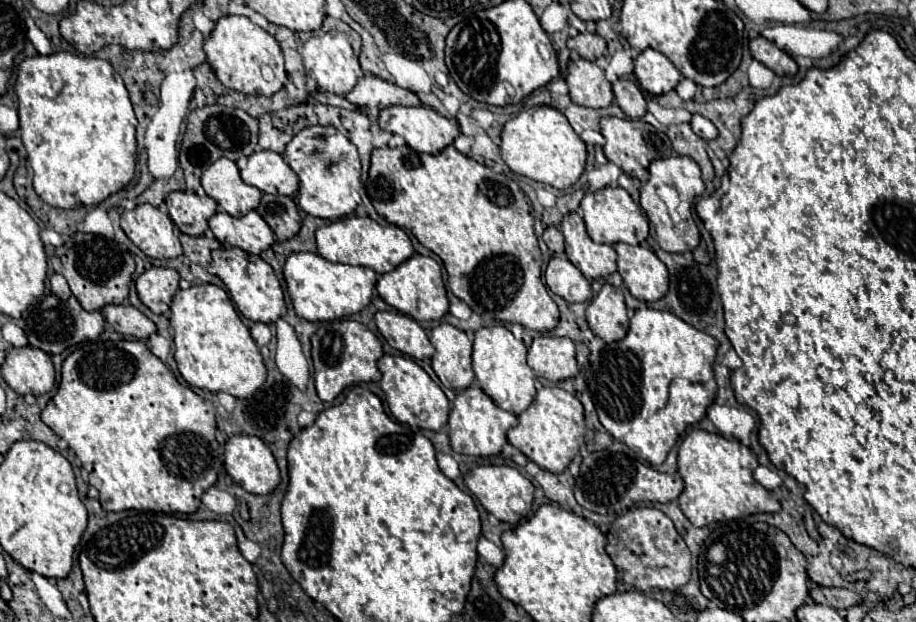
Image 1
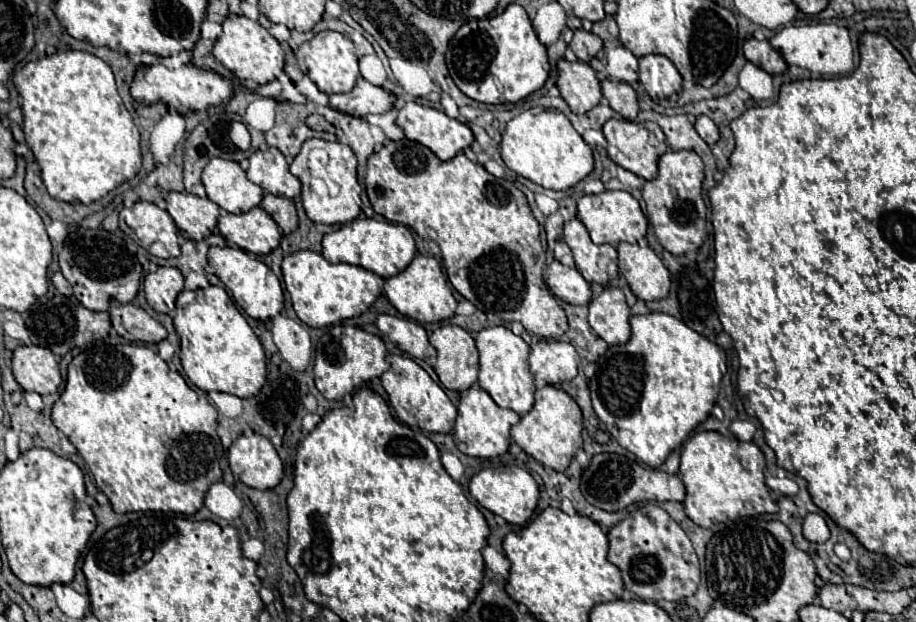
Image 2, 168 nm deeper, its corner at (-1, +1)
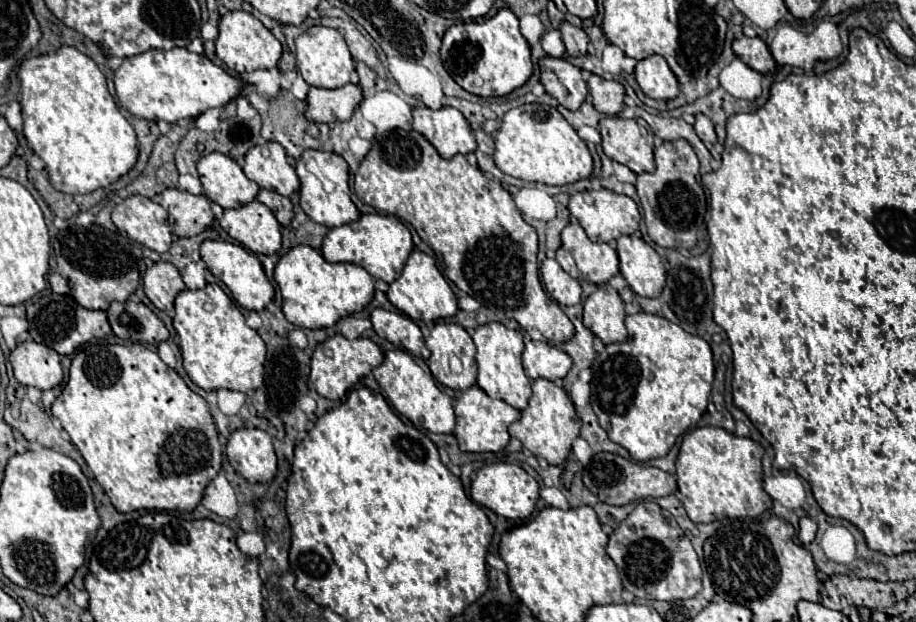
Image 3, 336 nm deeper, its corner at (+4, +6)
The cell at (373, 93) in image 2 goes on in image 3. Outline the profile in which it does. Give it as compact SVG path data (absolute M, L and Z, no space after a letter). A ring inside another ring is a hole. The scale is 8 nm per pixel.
M343 85L339 89L309 87L305 99L305 119L311 123L333 123L347 121L355 107L361 103L363 93L359 85Z

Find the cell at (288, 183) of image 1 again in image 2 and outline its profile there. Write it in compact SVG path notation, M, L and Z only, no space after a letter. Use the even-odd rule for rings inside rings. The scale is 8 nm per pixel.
M268 148L266 152L252 152L246 174L254 184L258 184L270 194L286 198L300 196L300 180L290 174L288 162L278 148Z

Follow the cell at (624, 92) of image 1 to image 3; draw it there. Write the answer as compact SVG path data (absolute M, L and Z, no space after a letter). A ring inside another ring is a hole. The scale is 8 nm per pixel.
M591 75L587 79L587 87L593 99L593 107L603 115L617 115L623 109L625 89L617 81L607 81L599 75Z

